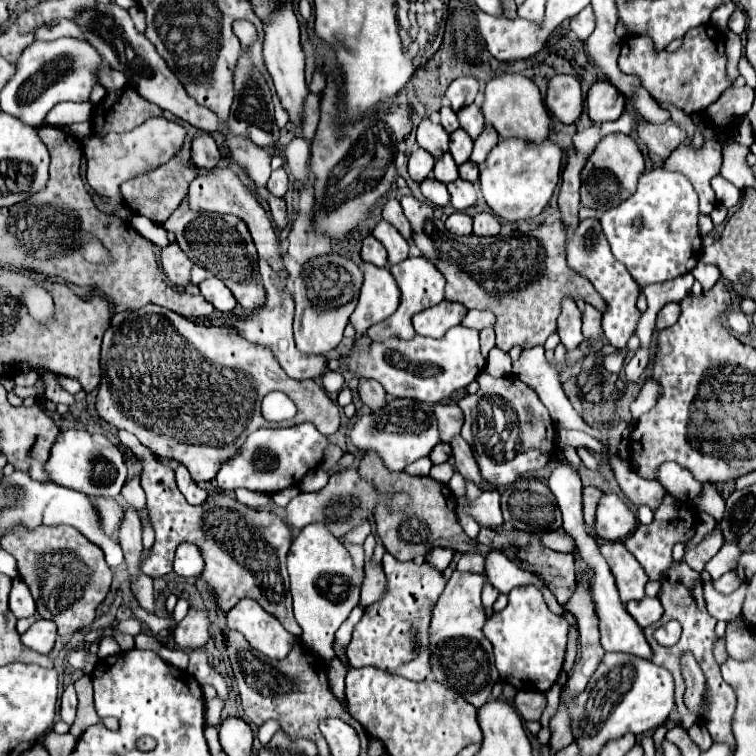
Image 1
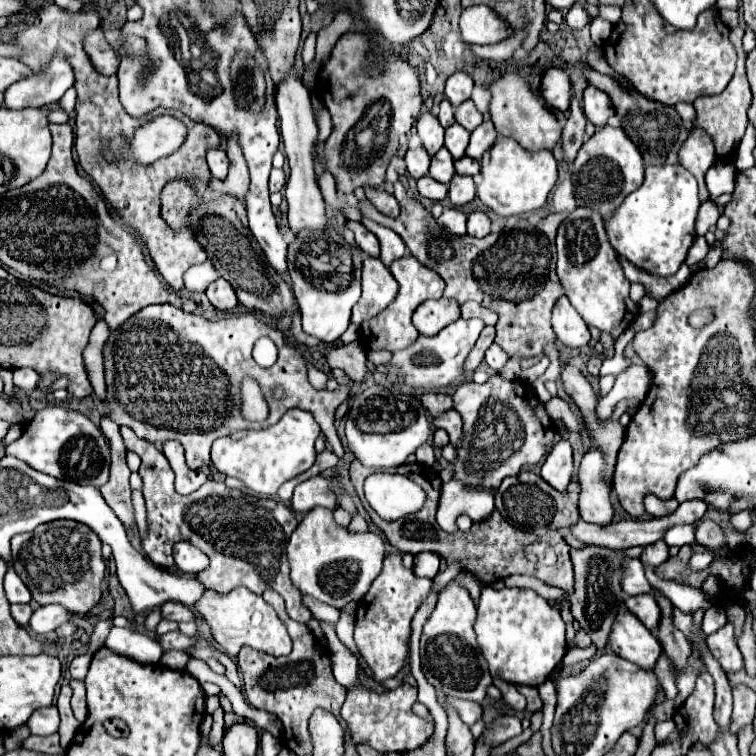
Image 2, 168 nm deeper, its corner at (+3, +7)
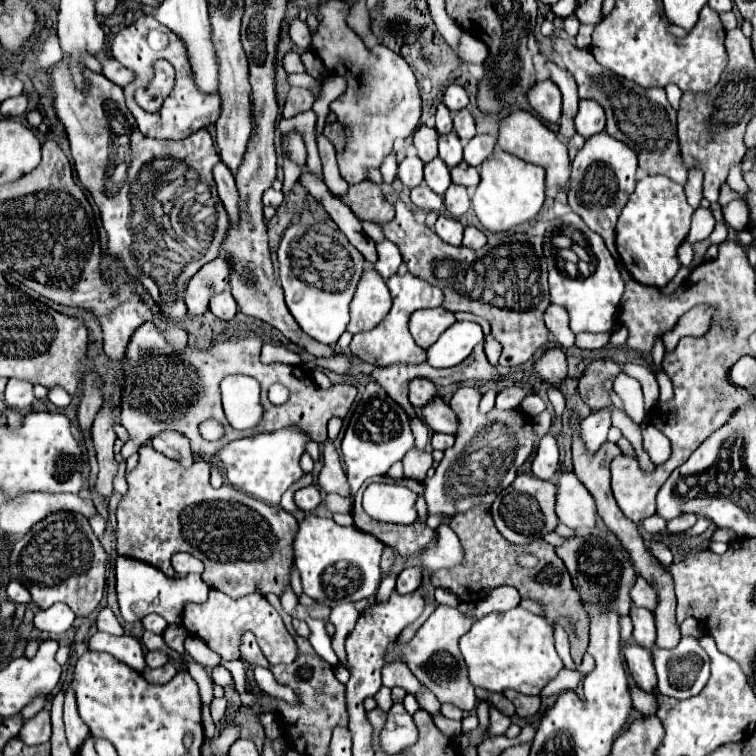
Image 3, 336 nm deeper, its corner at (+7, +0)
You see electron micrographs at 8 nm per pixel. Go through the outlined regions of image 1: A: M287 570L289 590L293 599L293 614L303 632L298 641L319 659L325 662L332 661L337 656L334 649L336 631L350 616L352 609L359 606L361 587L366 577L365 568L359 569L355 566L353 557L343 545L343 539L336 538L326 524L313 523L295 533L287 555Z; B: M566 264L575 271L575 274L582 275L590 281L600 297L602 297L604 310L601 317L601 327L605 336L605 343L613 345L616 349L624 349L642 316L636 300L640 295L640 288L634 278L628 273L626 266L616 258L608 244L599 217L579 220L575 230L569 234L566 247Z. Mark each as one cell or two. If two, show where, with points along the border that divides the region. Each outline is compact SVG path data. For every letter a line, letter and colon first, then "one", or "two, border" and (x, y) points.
A: one
B: one

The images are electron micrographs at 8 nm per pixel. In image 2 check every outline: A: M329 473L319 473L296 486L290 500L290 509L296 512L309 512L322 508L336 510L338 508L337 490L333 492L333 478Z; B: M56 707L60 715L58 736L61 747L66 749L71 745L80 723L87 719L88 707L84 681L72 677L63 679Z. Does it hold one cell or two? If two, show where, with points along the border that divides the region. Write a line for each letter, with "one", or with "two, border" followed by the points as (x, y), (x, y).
A: one
B: two, border (67, 679), (71, 688), (70, 706), (74, 717), (80, 722)

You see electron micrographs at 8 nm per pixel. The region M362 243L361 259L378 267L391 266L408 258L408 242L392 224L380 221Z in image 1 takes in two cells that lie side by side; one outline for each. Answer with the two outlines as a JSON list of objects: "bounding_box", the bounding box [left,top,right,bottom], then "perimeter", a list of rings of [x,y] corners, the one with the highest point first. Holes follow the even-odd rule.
[{"bounding_box":[371,221,409,266],"perimeter":[[[380,221],[371,232],[371,235],[384,245],[389,266],[401,263],[401,261],[405,261],[408,258],[409,246],[408,242],[406,242],[407,240],[388,221]]]},{"bounding_box":[361,234,388,267],"perimeter":[[[368,234],[363,239],[361,257],[364,262],[374,264],[378,267],[388,265],[387,251],[384,248],[384,245],[382,245],[380,241],[377,241],[371,234]]]}]

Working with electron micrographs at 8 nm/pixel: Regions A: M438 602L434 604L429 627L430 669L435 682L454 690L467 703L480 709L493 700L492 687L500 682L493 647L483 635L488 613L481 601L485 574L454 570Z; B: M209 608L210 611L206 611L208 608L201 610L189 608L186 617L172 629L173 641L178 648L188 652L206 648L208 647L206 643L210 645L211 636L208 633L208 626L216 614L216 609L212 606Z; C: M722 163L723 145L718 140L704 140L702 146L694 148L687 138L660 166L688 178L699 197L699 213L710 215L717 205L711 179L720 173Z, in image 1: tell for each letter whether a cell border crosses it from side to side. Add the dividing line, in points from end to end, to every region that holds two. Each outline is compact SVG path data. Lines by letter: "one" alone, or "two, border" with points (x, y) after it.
A: one
B: one
C: one

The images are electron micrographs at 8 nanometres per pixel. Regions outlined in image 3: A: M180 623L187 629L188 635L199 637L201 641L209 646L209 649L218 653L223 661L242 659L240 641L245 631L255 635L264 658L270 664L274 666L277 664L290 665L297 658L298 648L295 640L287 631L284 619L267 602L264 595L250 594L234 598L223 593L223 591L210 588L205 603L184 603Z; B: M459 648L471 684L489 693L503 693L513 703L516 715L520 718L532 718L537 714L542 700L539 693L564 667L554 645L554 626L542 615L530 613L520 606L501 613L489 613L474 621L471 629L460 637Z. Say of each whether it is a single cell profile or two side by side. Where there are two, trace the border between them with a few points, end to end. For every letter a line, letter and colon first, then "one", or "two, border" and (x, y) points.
A: one
B: two, border (502, 692), (505, 689), (511, 688), (522, 694), (538, 696)

